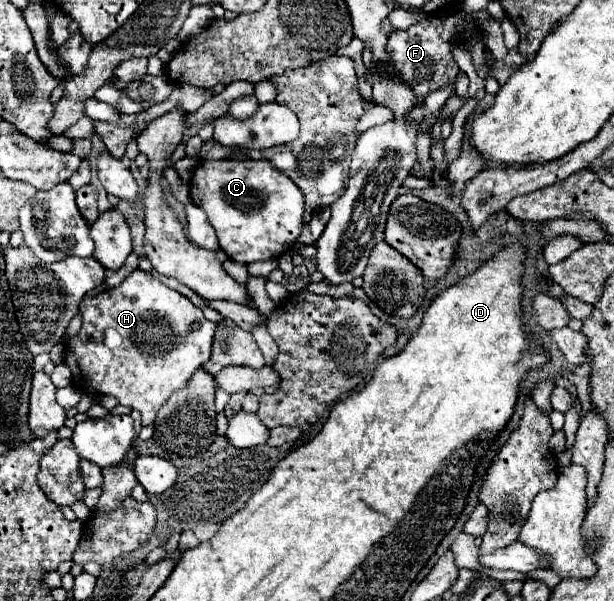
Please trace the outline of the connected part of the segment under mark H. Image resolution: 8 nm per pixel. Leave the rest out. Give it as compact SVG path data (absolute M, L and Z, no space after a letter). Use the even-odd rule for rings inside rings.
M136 269L118 287L100 291L94 297L86 297L80 303L82 329L66 343L64 363L72 371L72 383L84 393L112 395L130 409L142 413L142 425L152 425L158 409L166 403L174 389L180 389L188 379L210 359L212 339L216 325L204 317L204 313L192 305L190 299L178 291L162 285L148 271Z

